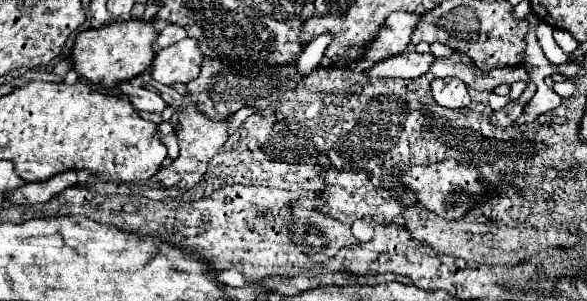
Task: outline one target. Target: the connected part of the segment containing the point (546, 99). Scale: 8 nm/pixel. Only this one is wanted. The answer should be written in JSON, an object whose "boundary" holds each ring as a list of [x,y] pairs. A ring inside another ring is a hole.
{"boundary":[[[541,80],[541,90],[537,86],[535,96],[529,100],[529,106],[523,110],[523,114],[517,118],[517,124],[525,124],[525,122],[533,122],[539,114],[555,110],[557,106],[561,106],[565,102],[563,96],[559,96],[557,92],[553,92],[551,88],[547,88],[547,84]]]}

